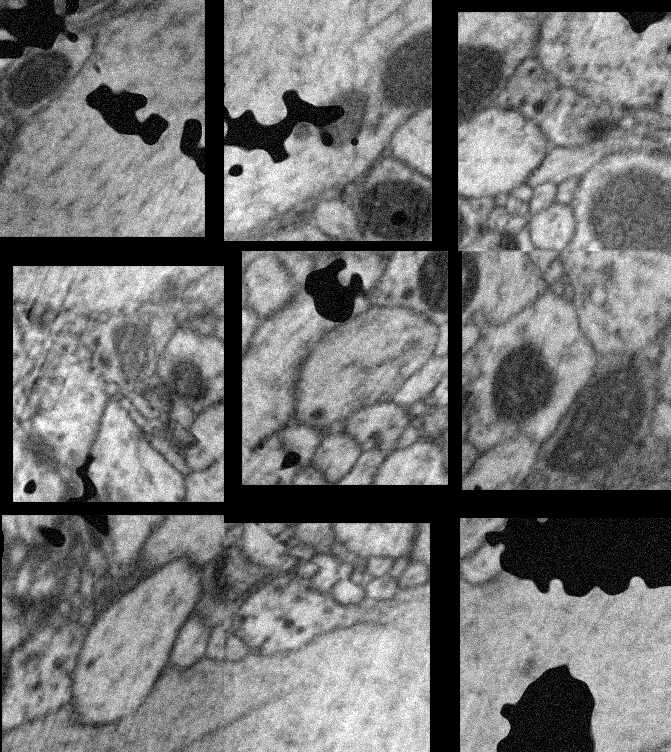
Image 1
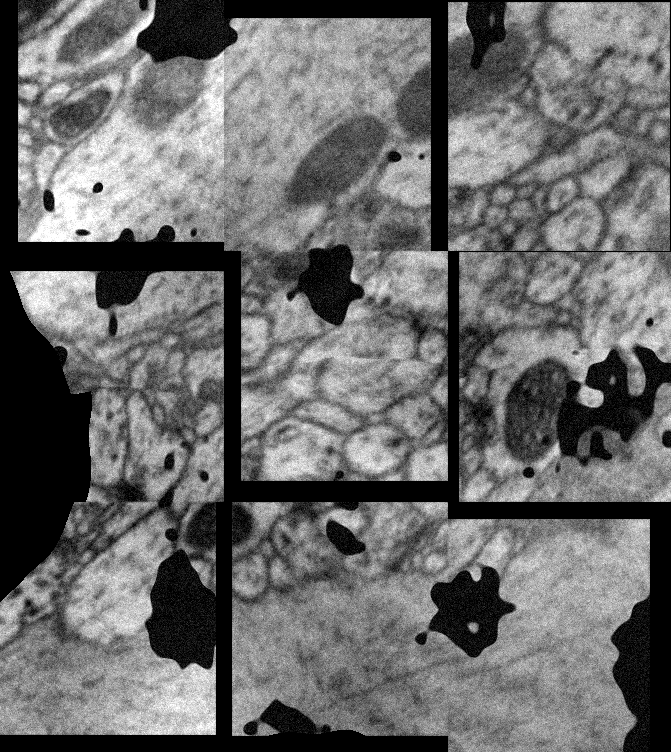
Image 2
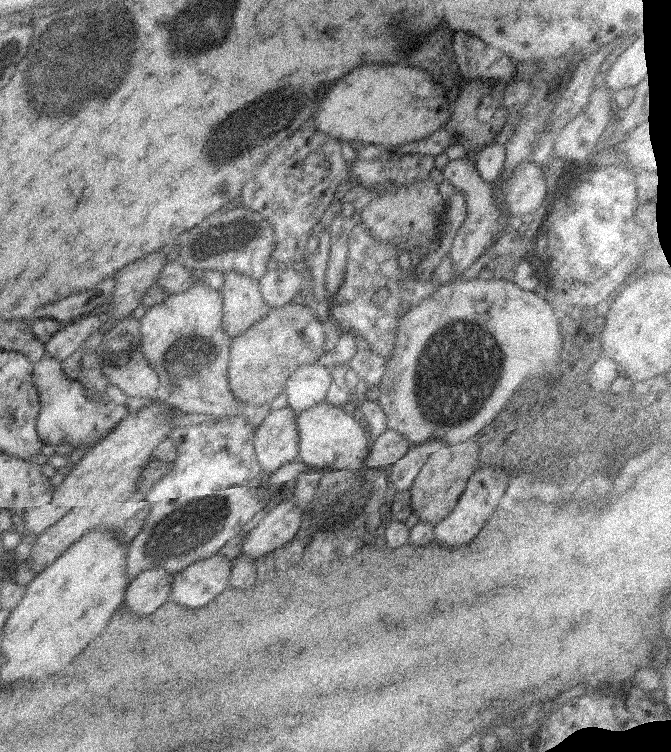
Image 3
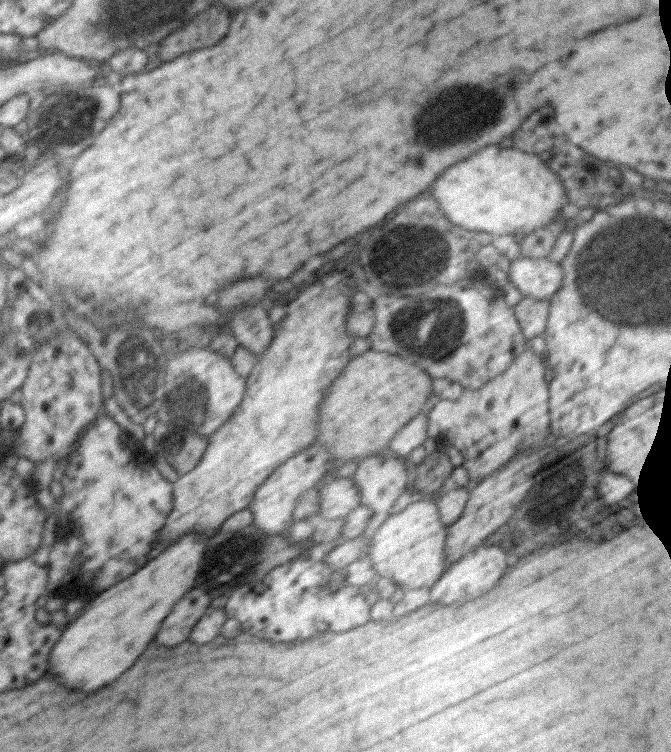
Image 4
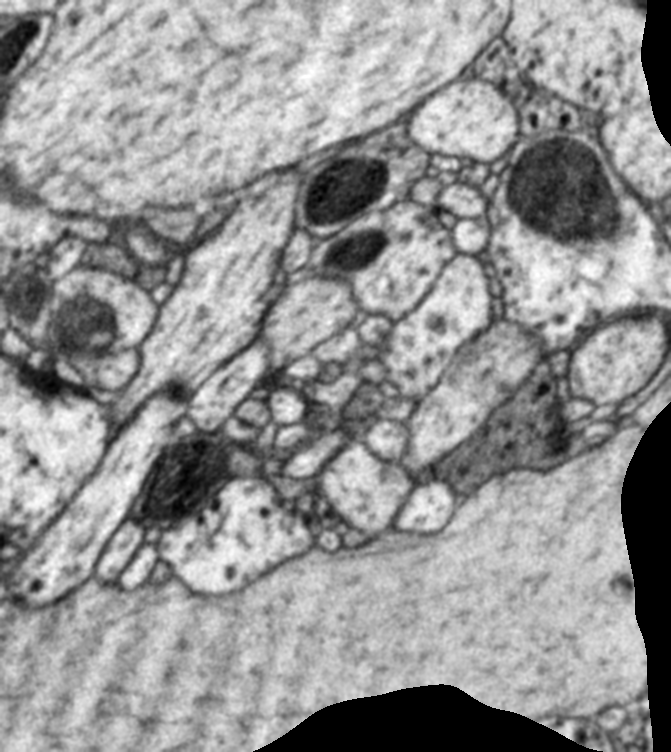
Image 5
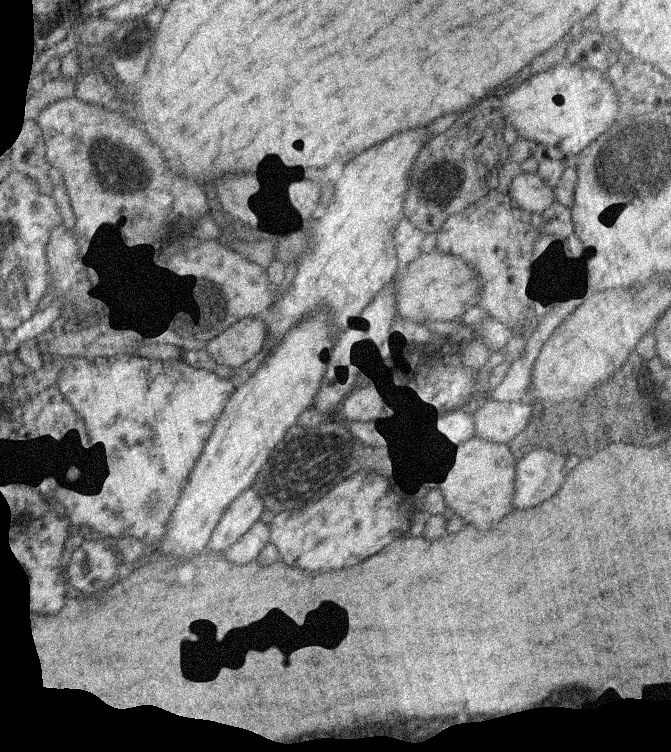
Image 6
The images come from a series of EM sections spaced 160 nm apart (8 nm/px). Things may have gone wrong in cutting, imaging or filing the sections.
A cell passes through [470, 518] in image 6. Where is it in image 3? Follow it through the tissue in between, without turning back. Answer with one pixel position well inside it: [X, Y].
[328, 437]

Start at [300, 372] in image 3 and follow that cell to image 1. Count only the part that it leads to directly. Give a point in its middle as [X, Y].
[381, 424]

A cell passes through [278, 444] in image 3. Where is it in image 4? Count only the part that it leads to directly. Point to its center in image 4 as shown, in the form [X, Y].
[340, 501]

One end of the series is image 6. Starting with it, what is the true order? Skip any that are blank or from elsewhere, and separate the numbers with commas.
6, 5, 4, 1, 2, 3

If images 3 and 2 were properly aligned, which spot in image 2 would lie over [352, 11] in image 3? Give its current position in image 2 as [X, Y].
[390, 72]

